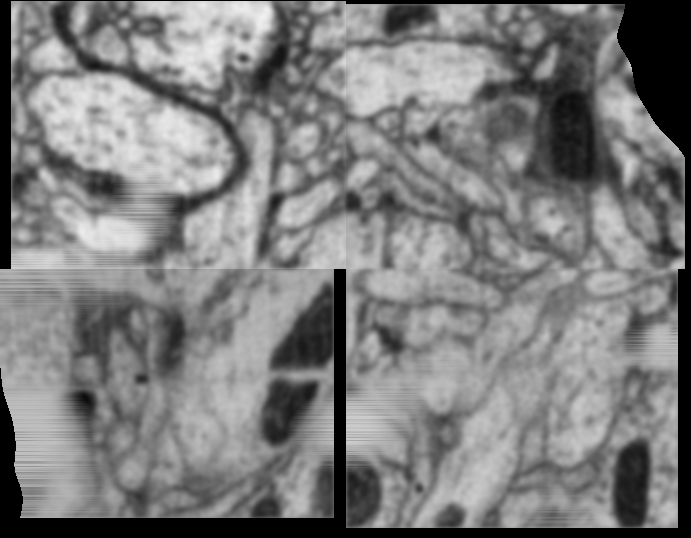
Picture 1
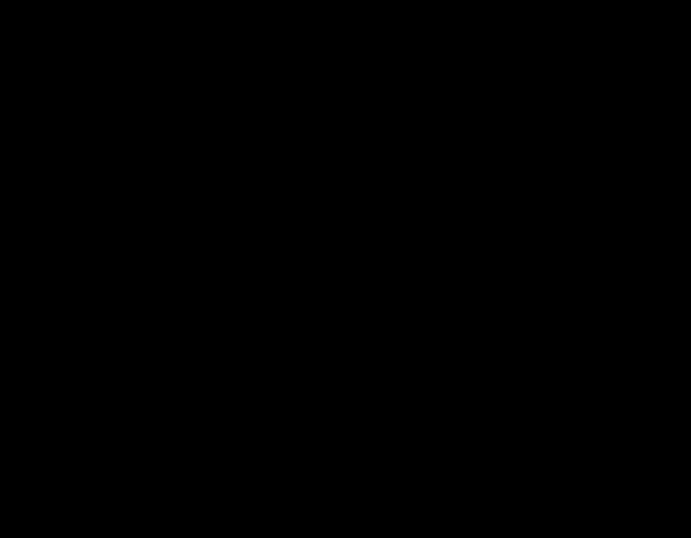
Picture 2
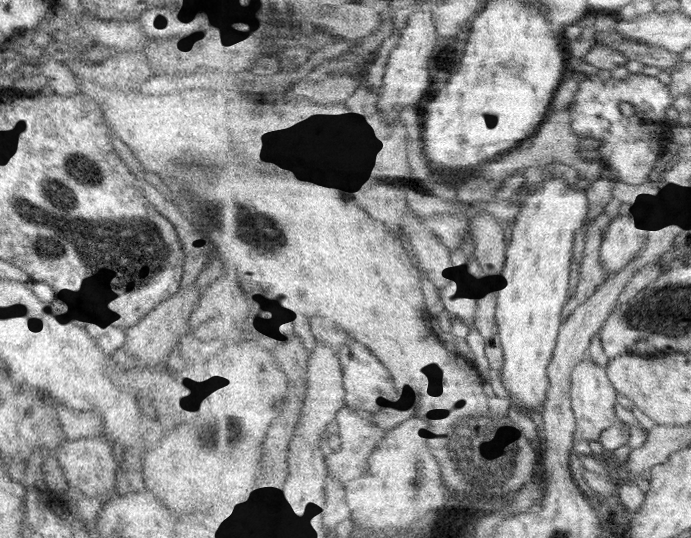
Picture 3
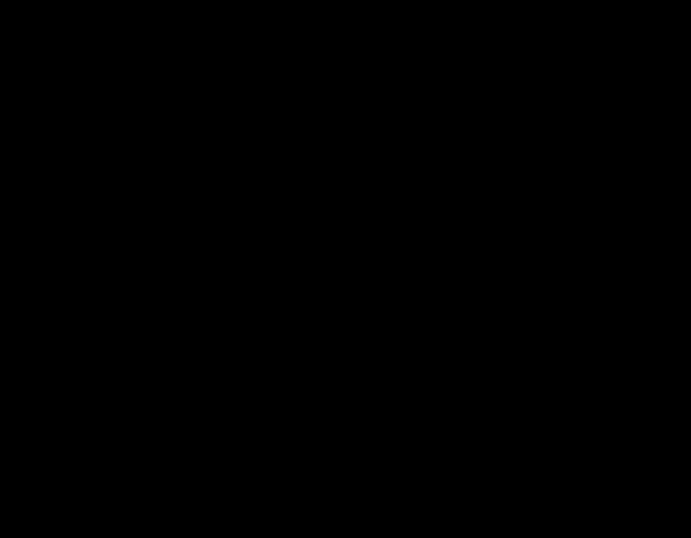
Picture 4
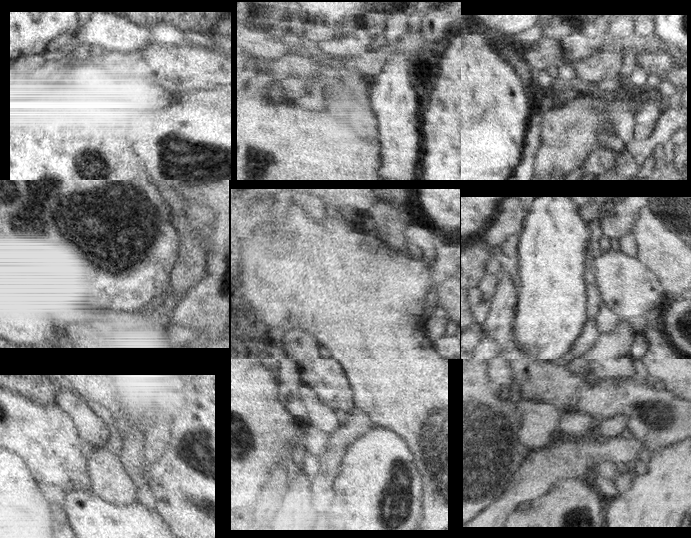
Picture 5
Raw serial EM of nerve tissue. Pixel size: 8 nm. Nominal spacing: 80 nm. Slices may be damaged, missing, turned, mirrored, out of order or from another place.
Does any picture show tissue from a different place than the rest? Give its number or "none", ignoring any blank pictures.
none

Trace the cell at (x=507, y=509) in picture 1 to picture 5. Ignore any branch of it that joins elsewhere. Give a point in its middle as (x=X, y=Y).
(x=109, y=480)

